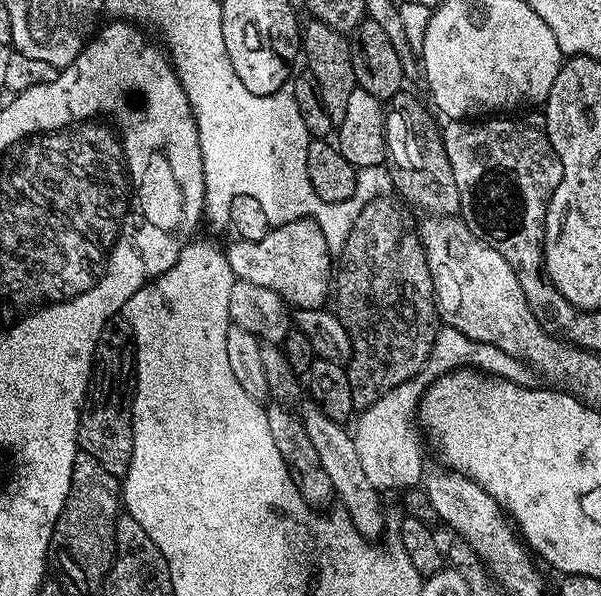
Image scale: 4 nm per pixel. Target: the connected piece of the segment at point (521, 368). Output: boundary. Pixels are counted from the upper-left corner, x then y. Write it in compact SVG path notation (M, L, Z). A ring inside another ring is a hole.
M448 326L438 327L429 361L424 364L421 371L407 382L395 386L395 390L387 390L387 394L383 394L379 402L375 402L356 417L357 428L352 429L355 450L359 454L359 463L367 473L371 486L375 486L378 492L388 494L396 488L413 488L416 484L418 487L422 483L427 465L421 461L423 436L417 421L417 405L421 403L425 389L438 376L456 372L462 366L510 380L523 388L532 388L539 380L534 369L525 361L507 354L507 350L499 350L499 346L491 346L487 342L475 342L475 338L467 338L467 334L461 334L459 330Z

